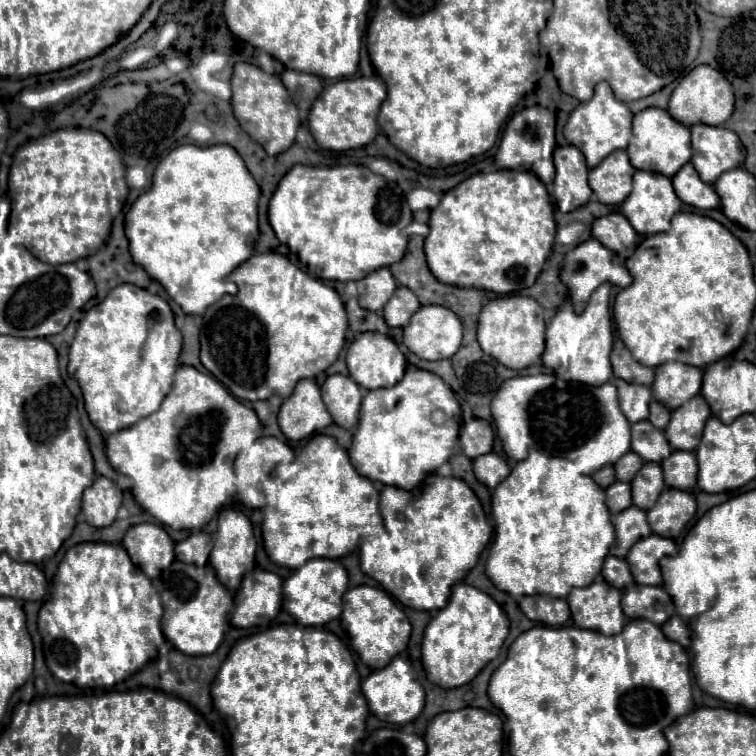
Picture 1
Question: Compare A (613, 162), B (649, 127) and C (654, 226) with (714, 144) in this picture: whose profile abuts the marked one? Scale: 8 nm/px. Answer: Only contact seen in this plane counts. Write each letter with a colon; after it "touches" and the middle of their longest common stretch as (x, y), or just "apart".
A: apart
B: touches (690, 144)
C: apart

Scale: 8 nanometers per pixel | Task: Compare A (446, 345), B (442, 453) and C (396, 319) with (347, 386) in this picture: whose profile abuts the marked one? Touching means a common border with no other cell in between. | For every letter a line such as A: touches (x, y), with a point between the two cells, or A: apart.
A: apart
B: touches (359, 411)
C: apart

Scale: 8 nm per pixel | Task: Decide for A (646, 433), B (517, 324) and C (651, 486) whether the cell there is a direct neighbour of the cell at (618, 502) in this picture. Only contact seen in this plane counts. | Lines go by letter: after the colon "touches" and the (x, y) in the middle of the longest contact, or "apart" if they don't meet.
A: apart
B: apart
C: touches (631, 493)

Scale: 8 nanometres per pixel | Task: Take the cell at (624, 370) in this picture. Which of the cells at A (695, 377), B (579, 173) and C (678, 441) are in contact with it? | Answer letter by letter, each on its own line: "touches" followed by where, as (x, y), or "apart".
A: touches (654, 377)
B: apart
C: apart

